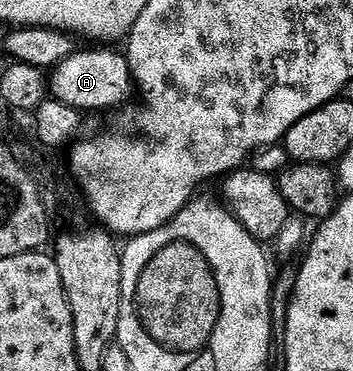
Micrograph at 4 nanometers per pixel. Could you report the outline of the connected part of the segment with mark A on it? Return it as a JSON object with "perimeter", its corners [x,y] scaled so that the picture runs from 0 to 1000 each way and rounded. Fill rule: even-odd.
{"perimeter":[[[326,132],[215,135],[184,164],[173,164],[142,194],[139,256],[147,270],[181,278],[227,305],[246,299],[303,299],[337,288],[360,267],[371,243],[371,191],[360,183],[357,156]]]}

